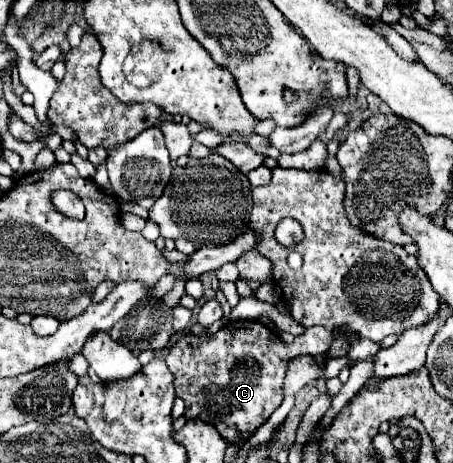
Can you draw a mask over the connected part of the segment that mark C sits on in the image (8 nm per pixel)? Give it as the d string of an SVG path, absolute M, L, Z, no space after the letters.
M228 321L218 333L212 335L182 335L168 349L166 365L174 375L174 389L186 403L186 417L200 417L204 421L214 421L220 435L234 443L238 437L252 437L254 431L280 407L282 403L282 381L286 375L286 365L298 355L317 356L328 352L334 340L333 333L322 326L307 328L304 334L295 337L292 343L284 344L282 339L270 331L262 321Z

